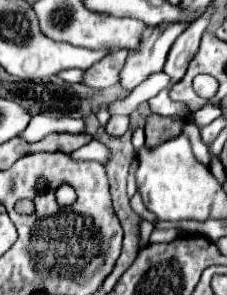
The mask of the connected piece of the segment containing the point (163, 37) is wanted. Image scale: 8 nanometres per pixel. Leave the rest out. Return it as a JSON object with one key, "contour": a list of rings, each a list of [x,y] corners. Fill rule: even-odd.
{"contour":[[[176,21],[176,23],[162,23],[150,29],[150,33],[140,41],[138,49],[128,57],[124,71],[120,75],[120,85],[126,89],[124,95],[128,95],[128,89],[134,89],[152,73],[158,73],[164,69],[168,51],[176,41],[176,35],[184,33],[190,25],[192,23]]]}

